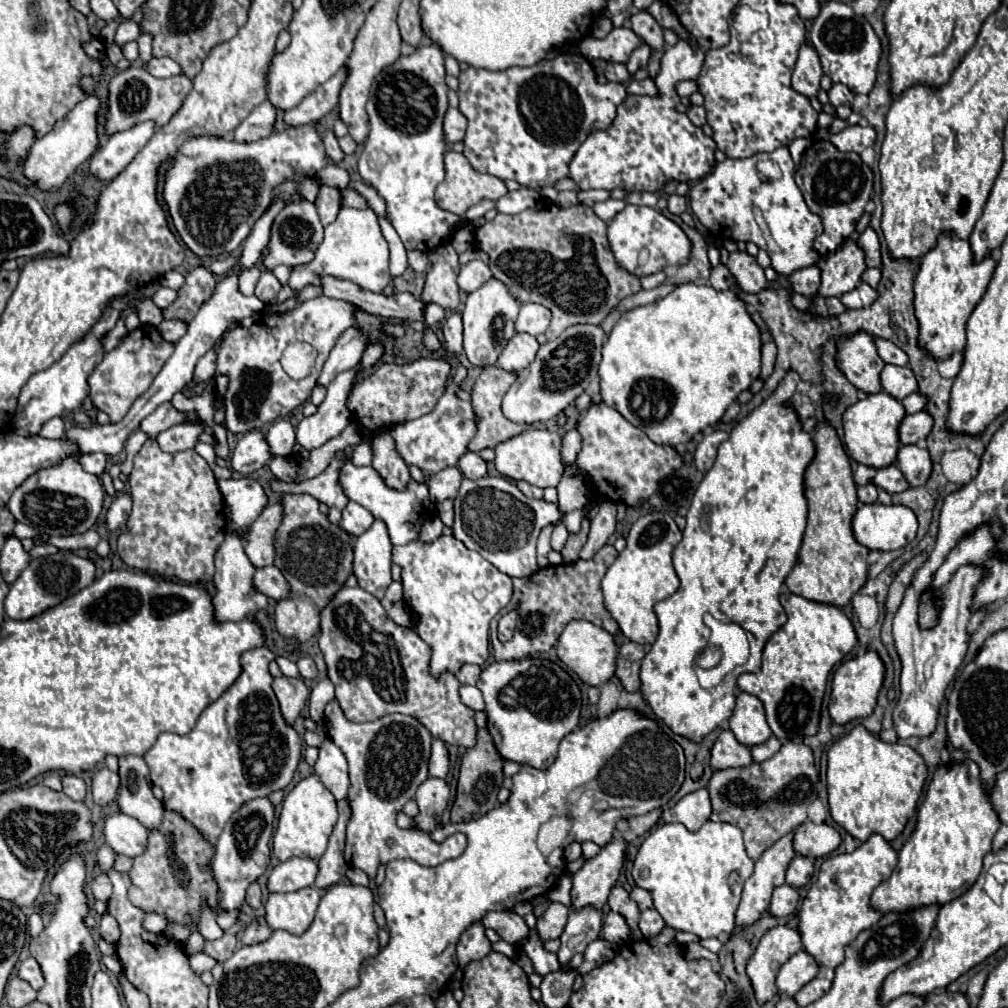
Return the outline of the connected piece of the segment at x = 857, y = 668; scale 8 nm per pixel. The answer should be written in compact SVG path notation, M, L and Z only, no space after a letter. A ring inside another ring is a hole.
M866 650L862 656L856 656L856 660L844 660L840 664L840 668L834 672L834 680L832 680L834 704L828 706L834 724L846 724L856 718L866 718L874 712L876 698L878 698L878 692L884 682L884 672L886 672L886 666L876 650Z

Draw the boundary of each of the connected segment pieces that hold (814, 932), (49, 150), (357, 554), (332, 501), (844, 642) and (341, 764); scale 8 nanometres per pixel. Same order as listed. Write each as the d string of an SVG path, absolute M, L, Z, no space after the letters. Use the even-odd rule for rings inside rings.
M874 834L852 854L838 854L824 860L818 872L818 880L810 886L808 896L804 898L798 912L802 948L816 960L820 968L840 966L846 944L880 920L882 914L870 908L870 894L892 874L896 868L896 858L898 854L890 848L890 844L882 836ZM834 878L838 882L834 882Z
M88 94L62 120L58 120L46 136L36 140L36 144L30 150L30 156L24 162L26 178L30 178L40 190L56 190L82 162L88 162L92 154L98 150L98 132L96 132L98 110L100 110L98 96Z
M374 520L374 524L356 538L354 544L354 574L362 590L370 592L378 600L384 598L386 588L392 584L390 564L392 564L392 542L388 538L388 528L384 522Z
M334 458L328 464L328 468L314 478L308 478L302 482L296 482L296 480L284 482L278 478L270 478L268 484L270 484L270 490L278 492L278 494L310 494L310 496L314 496L318 502L322 502L330 508L330 512L328 512L330 522L338 524L340 512L348 504L348 496L344 494L344 490L340 486L340 466L344 466L344 460Z
M782 592L780 604L788 622L766 642L760 672L738 676L738 688L762 700L768 726L780 742L802 742L804 736L818 734L828 676L858 640L852 622L836 606L818 604L792 592Z
M326 738L320 746L320 756L314 764L316 774L324 782L324 786L334 794L336 800L344 800L348 794L348 762L344 752Z

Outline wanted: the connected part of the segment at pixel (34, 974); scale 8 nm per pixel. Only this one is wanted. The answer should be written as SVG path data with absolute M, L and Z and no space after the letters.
M26 958L20 968L18 968L18 976L22 980L26 980L34 990L38 990L42 984L44 984L44 978L42 978L42 970L38 966L38 962L34 958Z

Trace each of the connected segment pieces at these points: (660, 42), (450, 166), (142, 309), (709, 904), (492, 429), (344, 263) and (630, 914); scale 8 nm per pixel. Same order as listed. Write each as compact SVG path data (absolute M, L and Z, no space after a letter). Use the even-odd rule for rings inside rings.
M644 10L638 14L630 16L630 28L654 50L652 58L648 62L648 76L654 78L660 72L660 56L664 52L664 38L662 38L662 28L660 24Z
M448 150L444 154L444 164L446 164L446 178L444 182L436 188L436 204L442 208L442 210L448 210L456 216L464 216L466 210L478 202L482 202L484 198L488 200L500 200L502 196L508 194L508 188L506 184L496 178L496 176L490 176L490 174L480 174L476 172L468 158L464 158L464 154L458 154L454 150Z
M140 298L140 302L136 302L136 314L142 324L158 326L164 320L162 310L150 298Z
M708 820L698 832L686 830L686 826L680 824L662 824L650 836L642 842L638 856L634 860L632 878L636 886L642 886L648 890L654 898L654 908L664 918L666 926L680 930L680 932L692 932L700 938L714 938L722 932L732 934L736 928L736 910L742 896L742 884L752 874L754 860L746 854L744 842L742 842L742 830L732 824L724 822L712 822Z
M486 366L482 370L482 374L478 376L478 380L476 380L474 388L472 388L472 394L474 394L472 396L472 406L474 406L480 420L478 420L478 432L472 438L468 450L478 452L482 448L494 448L496 444L500 444L500 442L504 442L504 440L508 440L508 438L512 438L512 436L516 436L516 434L520 434L520 432L524 432L528 428L528 424L518 424L518 422L512 422L512 420L504 418L502 408L500 408L502 396L506 394L508 386L512 386L514 380L516 380L516 372L506 372L506 370L498 368L498 366Z
M344 206L338 218L324 228L324 242L316 250L316 258L310 264L296 266L288 280L290 288L302 290L306 284L320 284L320 276L330 274L356 282L370 292L382 292L390 282L388 272L388 242L382 236L378 216L372 208L348 208Z
M614 886L614 888L612 888L610 898L608 898L608 906L610 906L614 912L618 912L618 914L622 914L622 916L626 918L628 926L630 926L632 932L634 932L632 938L634 938L634 940L640 940L640 938L642 938L642 934L640 934L640 930L638 930L640 910L638 910L636 902L628 896L628 892L626 892L622 886Z

